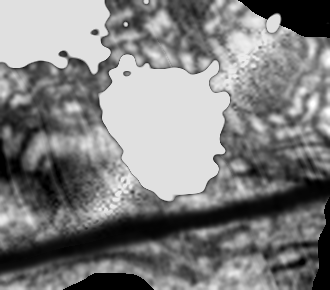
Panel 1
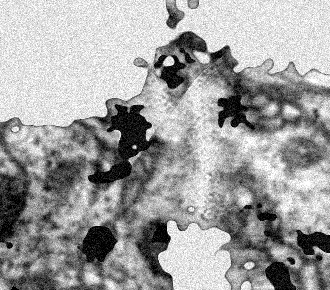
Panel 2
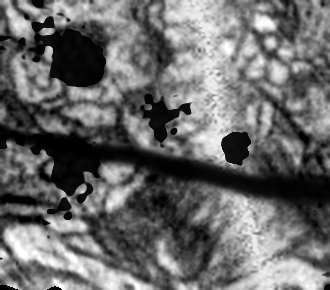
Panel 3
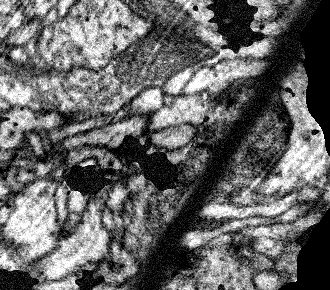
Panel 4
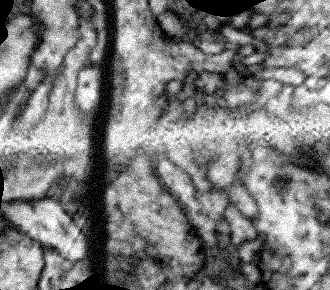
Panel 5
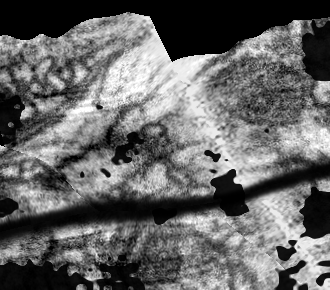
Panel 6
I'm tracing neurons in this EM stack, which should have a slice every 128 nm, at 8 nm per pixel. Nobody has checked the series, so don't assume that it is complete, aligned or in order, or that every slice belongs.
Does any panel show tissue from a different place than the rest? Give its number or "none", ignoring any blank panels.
4

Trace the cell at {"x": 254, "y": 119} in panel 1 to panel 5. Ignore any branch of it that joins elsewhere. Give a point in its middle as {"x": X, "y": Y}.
{"x": 53, "y": 7}

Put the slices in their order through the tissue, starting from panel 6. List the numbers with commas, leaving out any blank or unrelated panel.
6, 2, 5, 3, 1

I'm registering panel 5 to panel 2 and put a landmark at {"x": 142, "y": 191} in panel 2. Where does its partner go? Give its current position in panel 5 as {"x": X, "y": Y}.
{"x": 112, "y": 180}

